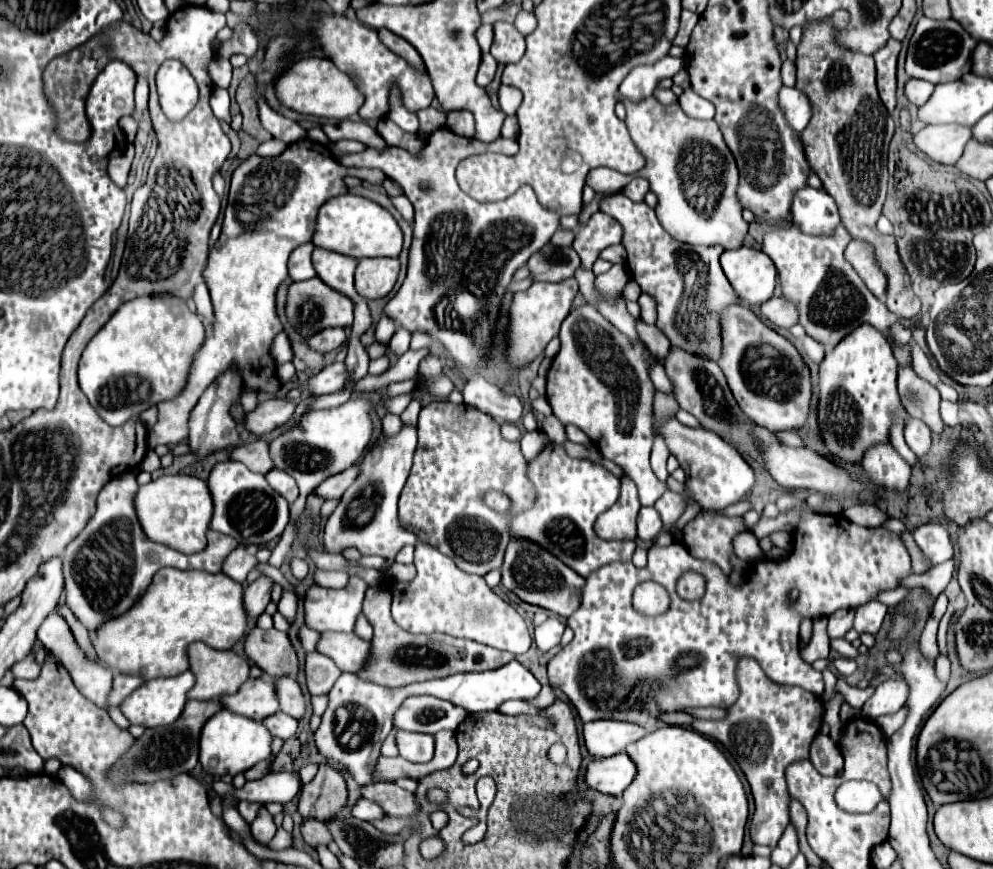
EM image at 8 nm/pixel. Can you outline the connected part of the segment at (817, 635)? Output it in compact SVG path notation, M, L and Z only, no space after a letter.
M813 619L813 639L805 649L801 649L801 659L805 663L813 663L817 659L827 659L829 655L829 637L827 637L827 619Z

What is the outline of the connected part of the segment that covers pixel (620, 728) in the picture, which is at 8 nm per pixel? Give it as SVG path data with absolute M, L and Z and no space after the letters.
M611 719L589 721L583 725L585 747L597 759L623 753L629 743L635 743L645 733L647 729L641 725L625 723L625 721L611 721Z

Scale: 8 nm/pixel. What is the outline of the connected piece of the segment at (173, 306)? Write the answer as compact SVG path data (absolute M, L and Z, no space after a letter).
M173 295L137 297L133 301L123 303L85 347L79 361L79 387L93 405L93 409L99 413L99 417L107 425L119 427L127 419L141 415L147 405L157 405L161 401L177 397L183 391L183 385L187 385L187 373L191 371L191 361L195 359L195 353L199 351L199 345L203 345L203 341L205 327L201 319L191 313L181 299Z

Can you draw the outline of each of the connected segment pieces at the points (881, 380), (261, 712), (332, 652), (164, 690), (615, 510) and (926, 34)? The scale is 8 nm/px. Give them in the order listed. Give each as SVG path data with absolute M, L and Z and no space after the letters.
M861 325L851 337L827 351L819 365L819 385L821 437L827 449L841 457L843 463L859 463L867 447L889 441L891 411L897 411L905 421L909 419L897 393L897 359L883 333L871 329L871 325Z
M267 677L247 679L239 687L239 693L233 693L231 697L219 697L219 701L223 701L223 709L257 721L263 721L279 711L275 687Z
M321 633L317 651L331 657L341 671L355 673L367 661L371 643L359 639L353 633Z
M185 671L175 677L145 681L139 689L135 689L135 693L131 693L131 697L127 697L127 701L123 701L123 705L119 705L119 709L131 725L141 725L141 727L171 725L181 715L187 703L187 691L193 687L193 683L195 683L195 677L191 671Z
M621 477L619 501L599 515L595 531L601 539L635 539L637 537L637 513L641 509L635 483L629 477Z
M921 17L917 21L915 33L909 41L909 51L907 51L907 61L905 61L905 71L909 77L923 79L929 83L947 83L955 81L967 71L971 71L971 53L975 49L977 41L955 21L935 21Z

